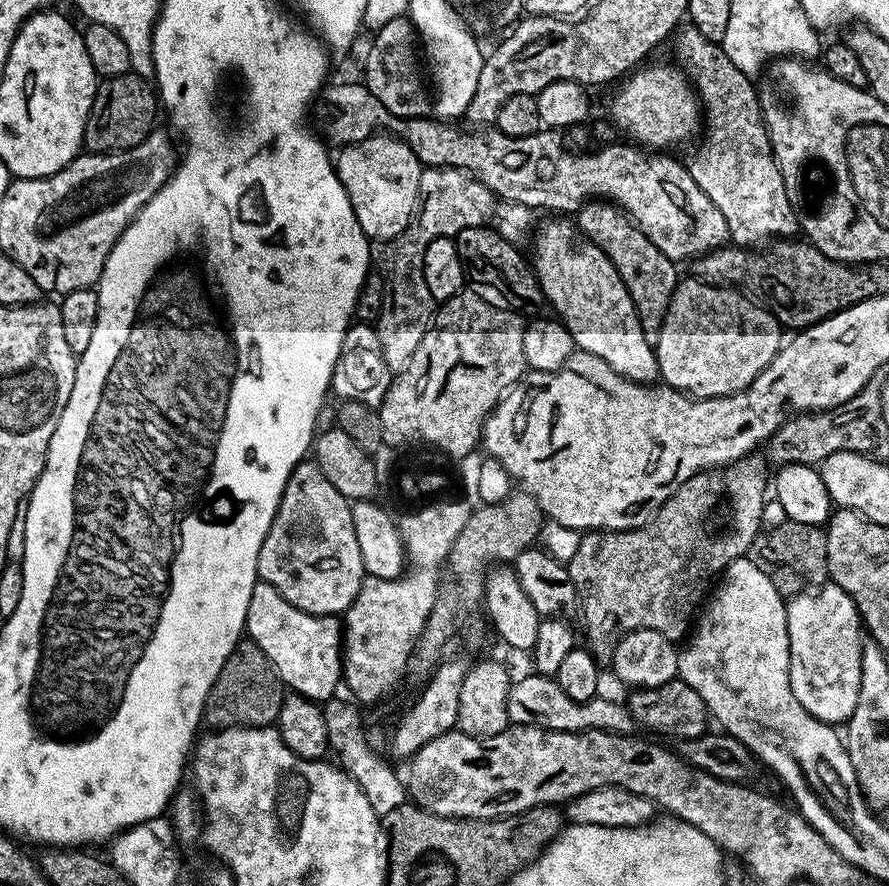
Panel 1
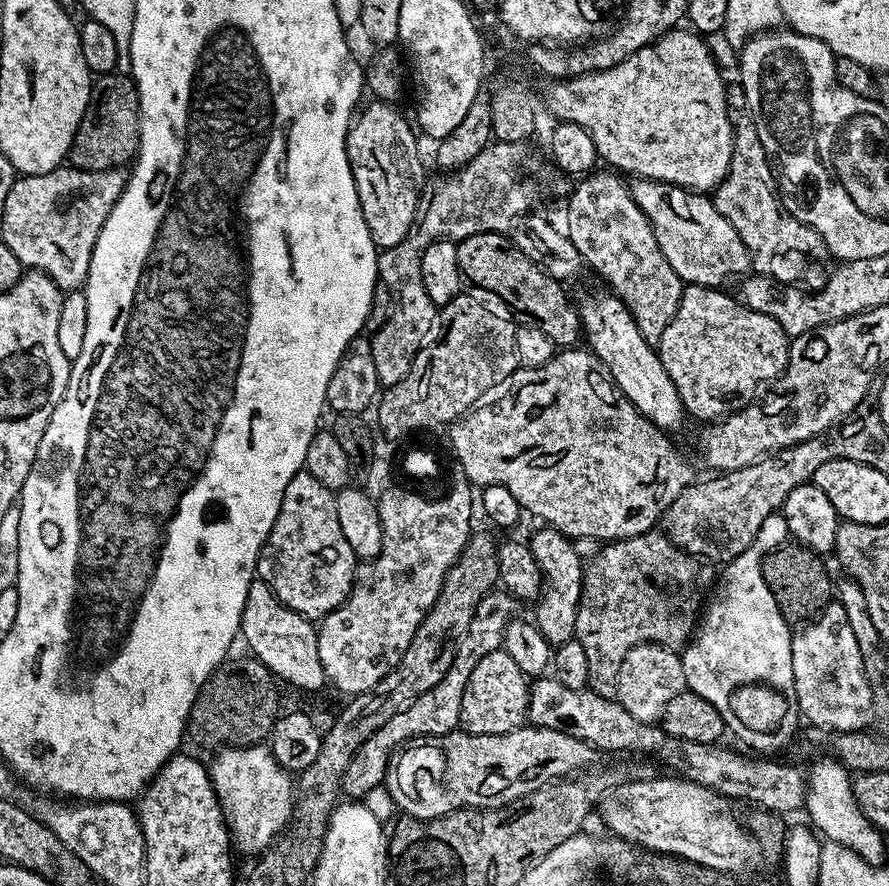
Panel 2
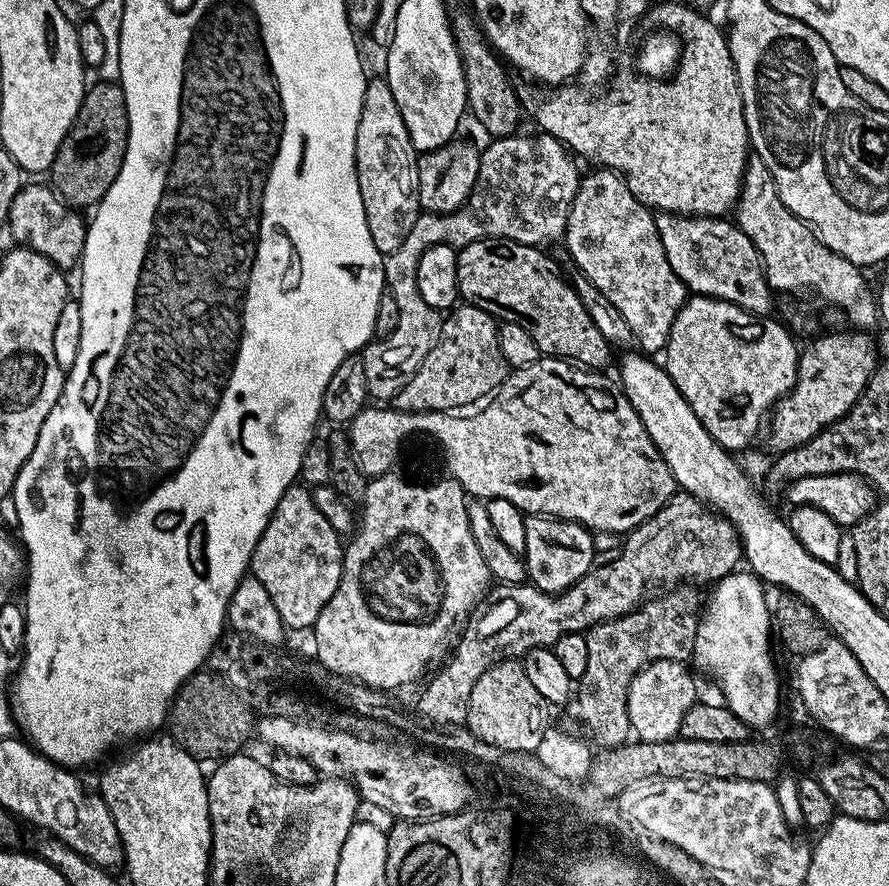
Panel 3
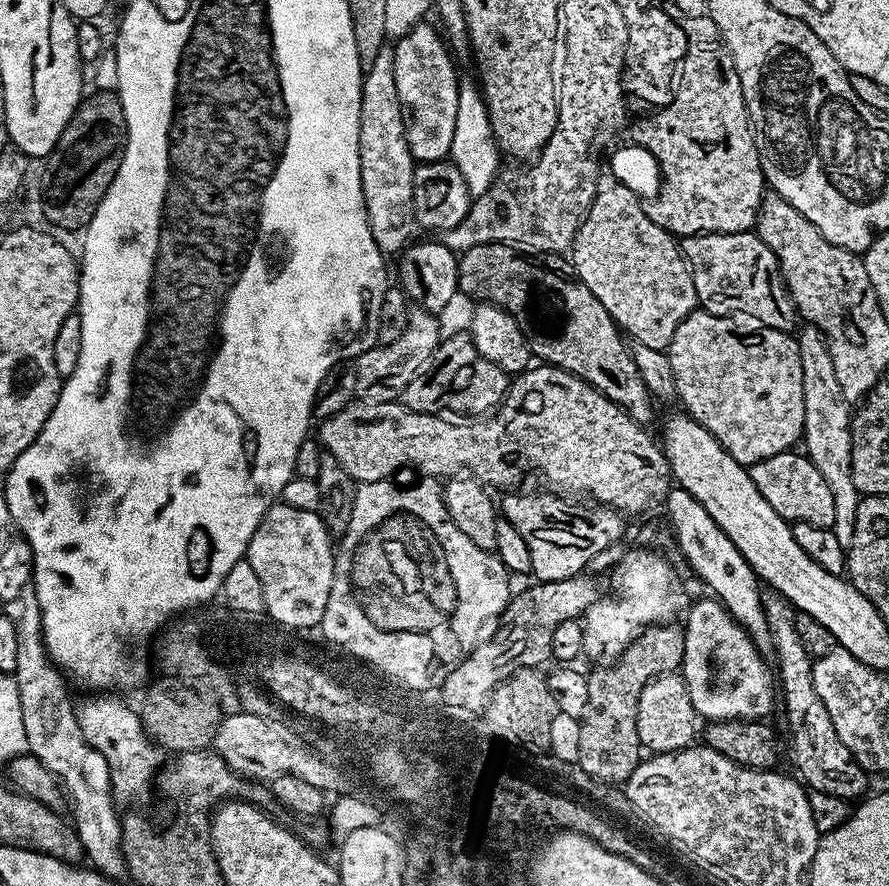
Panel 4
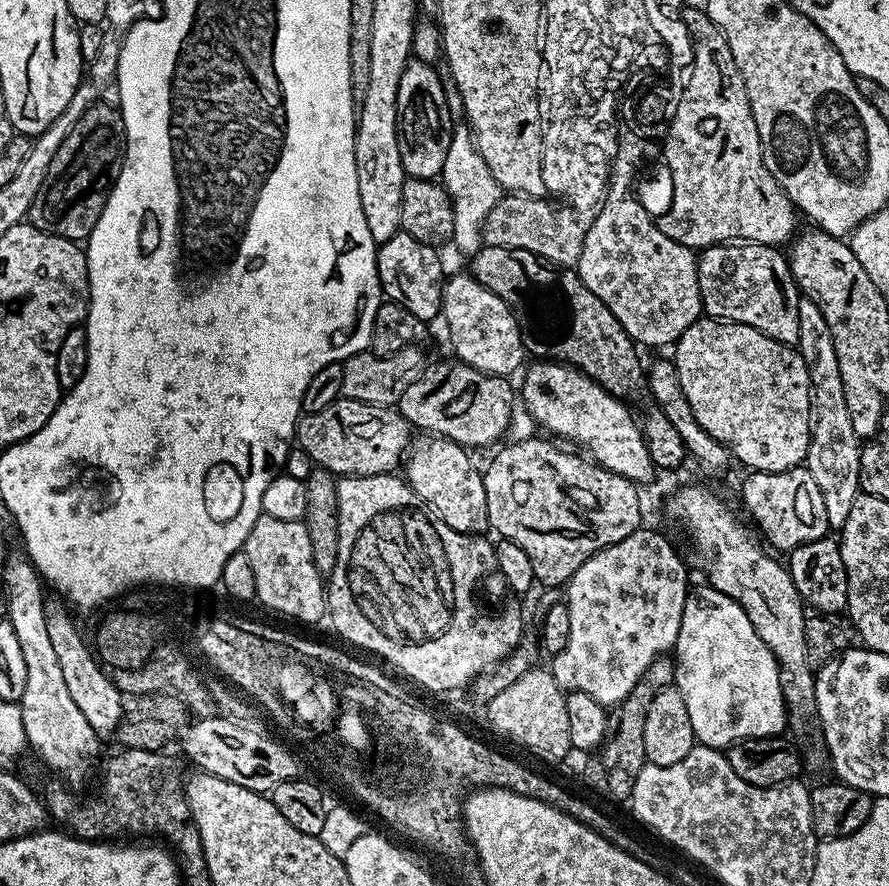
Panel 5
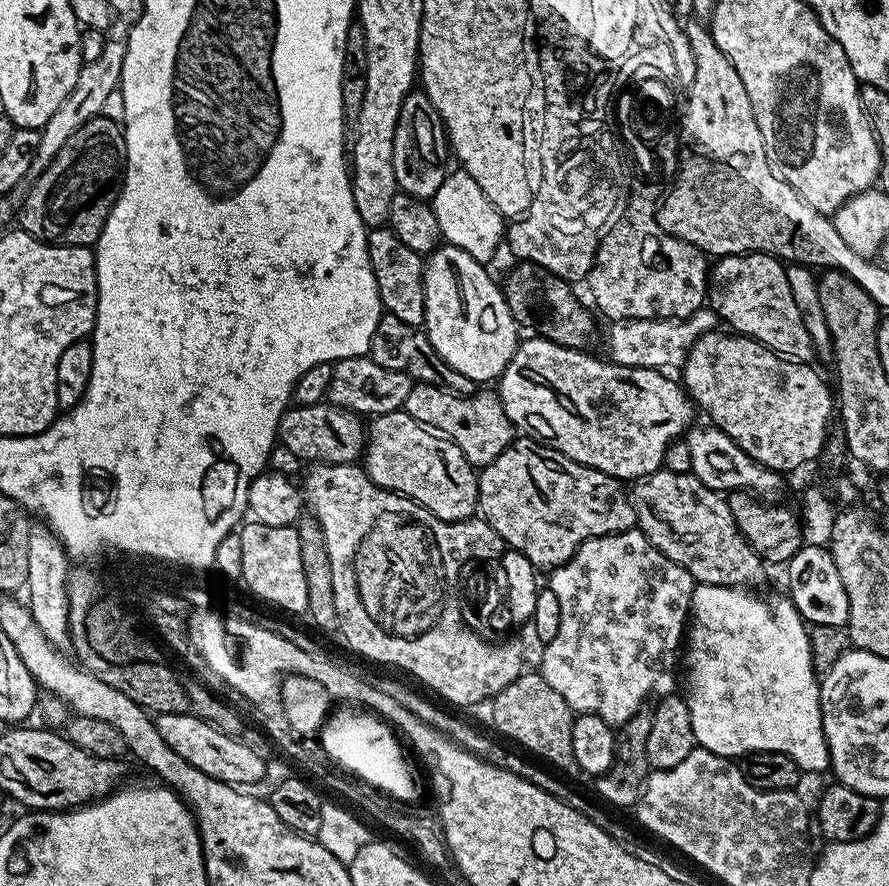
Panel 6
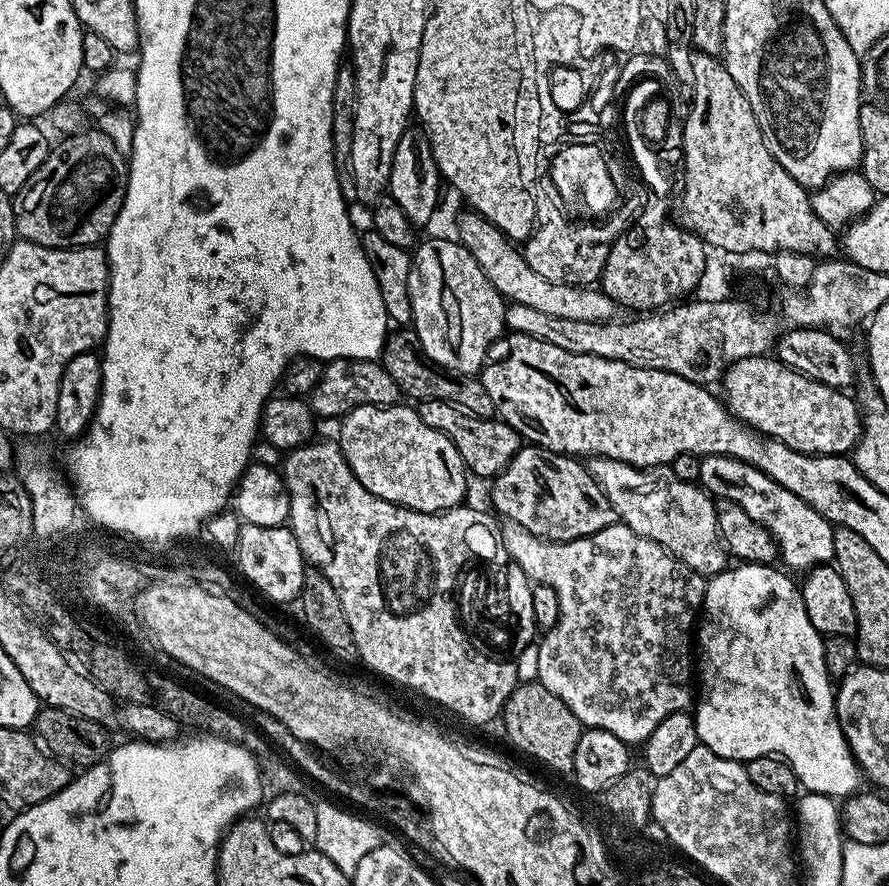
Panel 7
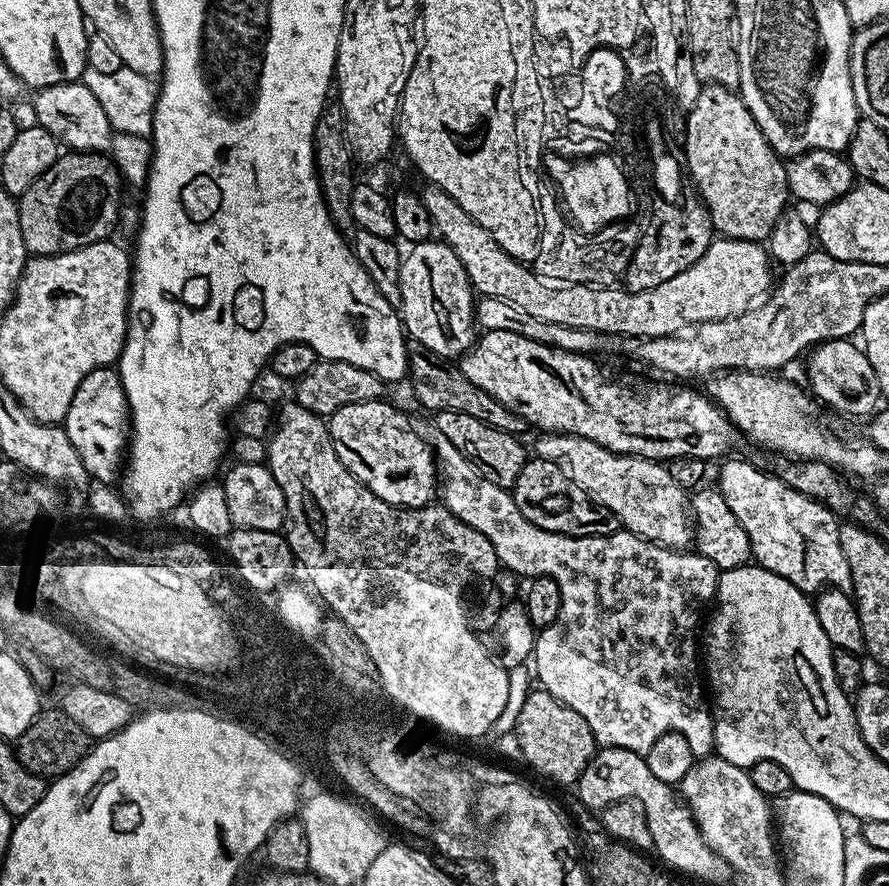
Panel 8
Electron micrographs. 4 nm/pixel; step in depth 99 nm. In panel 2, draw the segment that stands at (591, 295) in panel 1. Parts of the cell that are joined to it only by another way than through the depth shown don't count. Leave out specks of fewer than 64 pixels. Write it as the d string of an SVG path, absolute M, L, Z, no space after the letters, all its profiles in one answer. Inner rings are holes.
M611 291L596 292L584 301L579 301L578 311L583 335L588 336L587 347L595 352L597 358L610 370L616 385L630 398L630 402L650 422L654 422L665 432L675 433L675 428L686 420L684 403L680 400L670 374L660 361L660 353L653 345L642 338L630 310Z

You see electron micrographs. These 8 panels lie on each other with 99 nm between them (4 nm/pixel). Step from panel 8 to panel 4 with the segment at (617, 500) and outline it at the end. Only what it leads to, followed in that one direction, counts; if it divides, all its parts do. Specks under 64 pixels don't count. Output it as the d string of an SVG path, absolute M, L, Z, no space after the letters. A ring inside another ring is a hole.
M765 591L763 598L766 622L772 630L774 657L776 656L776 664L780 667L778 688L779 691L780 688L784 691L784 714L788 722L788 736L792 739L792 760L800 771L799 779L813 792L834 794L849 802L859 801L869 791L870 776L857 762L852 751L844 745L842 738L838 738L838 730L834 730L834 722L830 722L830 714L826 714L826 706L822 706L818 690L814 690L814 661L806 654L802 640L798 638L797 613L777 592Z

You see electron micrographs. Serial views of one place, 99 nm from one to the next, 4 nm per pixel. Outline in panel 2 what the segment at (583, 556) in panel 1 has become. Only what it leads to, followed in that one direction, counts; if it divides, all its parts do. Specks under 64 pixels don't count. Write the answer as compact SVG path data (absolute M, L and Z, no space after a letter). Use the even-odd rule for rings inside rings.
M660 530L605 543L597 555L584 564L584 581L580 591L574 637L582 646L582 650L586 650L588 688L600 696L615 697L622 658L626 658L626 654L630 654L634 646L663 644L666 648L676 650L687 645L697 627L698 613L705 603L706 593L714 580L712 568L711 563L701 560L699 556L683 552Z

